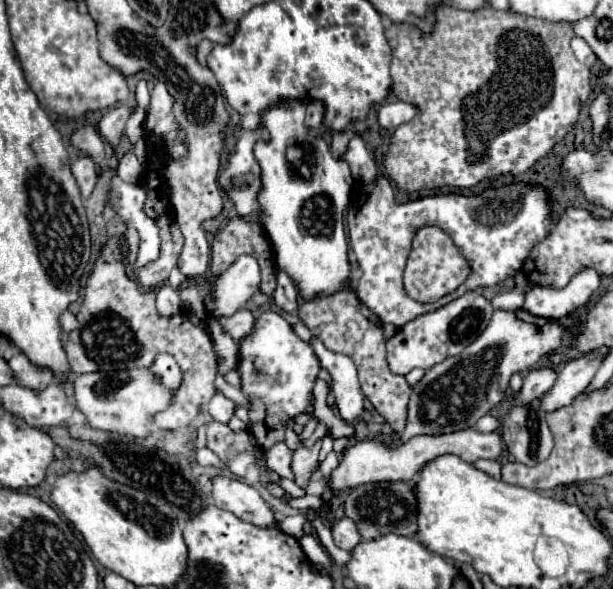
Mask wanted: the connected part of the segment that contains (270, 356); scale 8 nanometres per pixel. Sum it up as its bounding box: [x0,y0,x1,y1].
[237,311,321,471]

